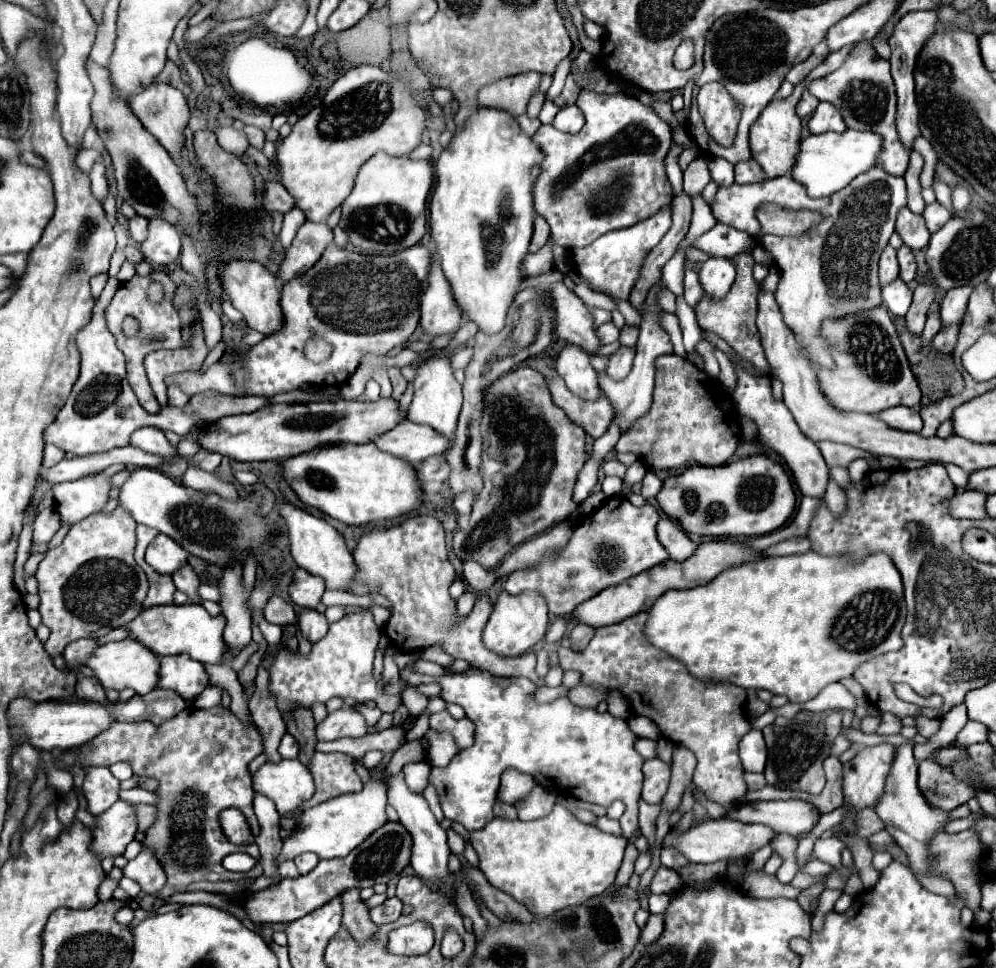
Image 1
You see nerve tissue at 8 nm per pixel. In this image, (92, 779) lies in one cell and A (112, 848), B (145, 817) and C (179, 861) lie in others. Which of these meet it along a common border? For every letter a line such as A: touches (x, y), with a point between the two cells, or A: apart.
A: touches (108, 808)
B: apart
C: touches (96, 765)

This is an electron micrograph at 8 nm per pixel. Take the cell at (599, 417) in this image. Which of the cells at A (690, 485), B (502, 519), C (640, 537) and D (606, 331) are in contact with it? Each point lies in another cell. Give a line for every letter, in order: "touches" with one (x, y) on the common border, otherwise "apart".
A: apart
B: touches (564, 411)
C: apart
D: apart

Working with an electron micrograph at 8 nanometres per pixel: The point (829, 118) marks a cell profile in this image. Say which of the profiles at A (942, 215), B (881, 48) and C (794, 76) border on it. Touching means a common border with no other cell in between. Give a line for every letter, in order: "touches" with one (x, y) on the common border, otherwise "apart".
A: apart
B: apart
C: apart

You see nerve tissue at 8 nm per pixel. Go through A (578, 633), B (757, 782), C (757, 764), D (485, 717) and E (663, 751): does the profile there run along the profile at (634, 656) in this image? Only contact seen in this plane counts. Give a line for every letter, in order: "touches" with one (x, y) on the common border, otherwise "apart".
A: touches (586, 646)
B: touches (744, 781)
C: touches (738, 750)
D: touches (579, 705)
E: touches (669, 739)

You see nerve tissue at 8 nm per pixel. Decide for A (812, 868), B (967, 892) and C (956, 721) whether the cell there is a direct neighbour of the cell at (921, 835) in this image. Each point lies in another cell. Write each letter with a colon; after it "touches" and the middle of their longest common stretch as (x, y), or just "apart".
A: apart
B: touches (929, 851)
C: touches (913, 754)

